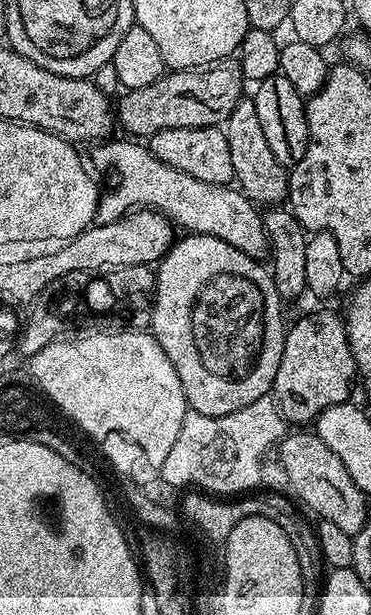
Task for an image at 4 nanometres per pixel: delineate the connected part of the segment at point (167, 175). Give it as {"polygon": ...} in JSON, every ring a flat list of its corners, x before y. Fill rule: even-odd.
{"polygon":[[107,139,95,144,91,148,94,150,90,153,90,159,88,157,100,182,98,207,94,215,97,224,112,223,139,207,154,209,157,213,165,213,179,230,186,229,182,231,187,234,203,233,224,239,224,243,236,247,236,251,255,259,261,258,262,252,267,252,268,240,262,213,255,202,242,194,241,189,200,183,200,179,192,179,192,175,184,175,184,171,176,171,176,167,168,167,168,163,156,159,145,144,134,139,114,140]]}

